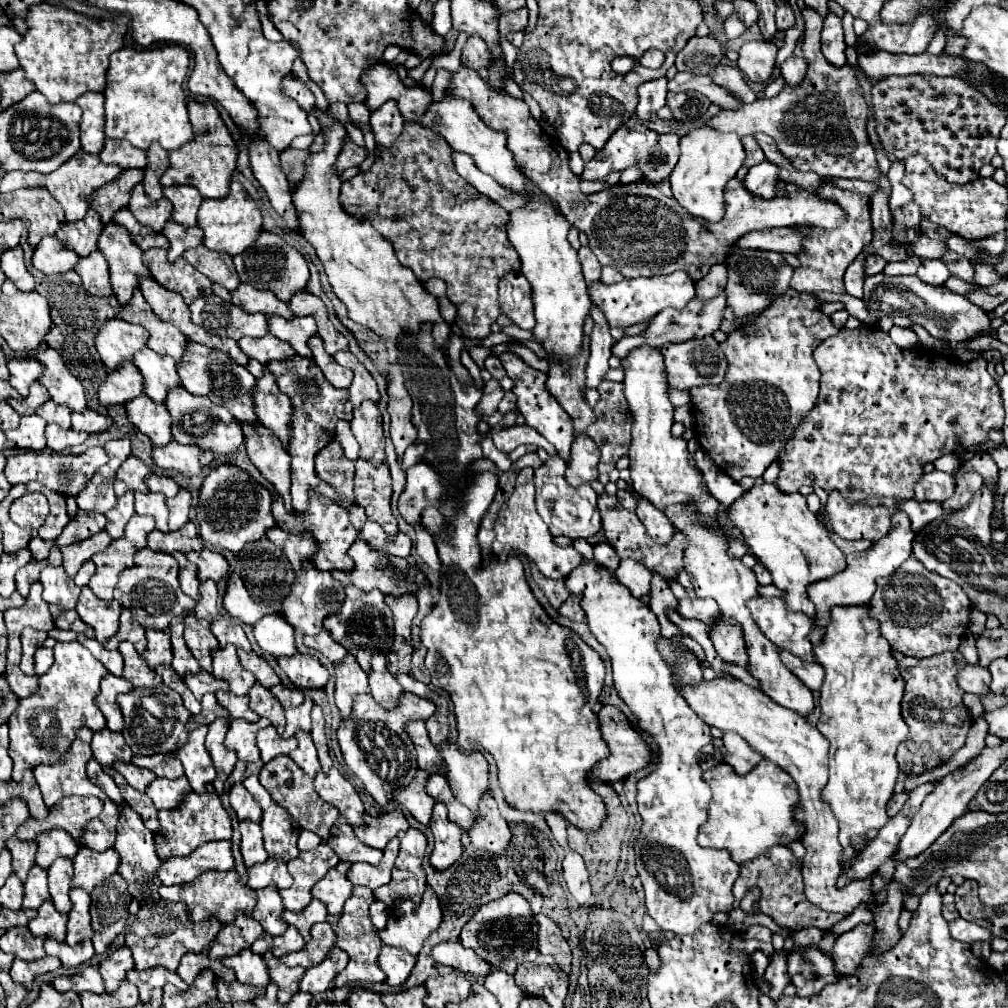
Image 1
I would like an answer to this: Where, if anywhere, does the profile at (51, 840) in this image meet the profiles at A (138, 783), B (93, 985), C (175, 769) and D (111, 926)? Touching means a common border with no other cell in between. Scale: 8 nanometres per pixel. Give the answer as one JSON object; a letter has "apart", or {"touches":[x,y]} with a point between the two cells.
{"A":"apart","B":"apart","C":"apart","D":"apart"}

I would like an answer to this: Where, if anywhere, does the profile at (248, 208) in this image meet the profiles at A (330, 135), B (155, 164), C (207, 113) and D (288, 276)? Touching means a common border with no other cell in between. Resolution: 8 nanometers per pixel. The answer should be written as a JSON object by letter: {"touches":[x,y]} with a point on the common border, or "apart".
{"A":"apart","B":"apart","C":{"touches":[221,198]},"D":{"touches":[250,245]}}

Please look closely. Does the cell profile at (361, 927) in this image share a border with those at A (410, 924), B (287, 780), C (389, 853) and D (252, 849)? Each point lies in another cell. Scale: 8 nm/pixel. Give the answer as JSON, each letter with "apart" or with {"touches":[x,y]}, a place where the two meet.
{"A":{"touches":[379,937]},"B":"apart","C":{"touches":[364,886]},"D":"apart"}

